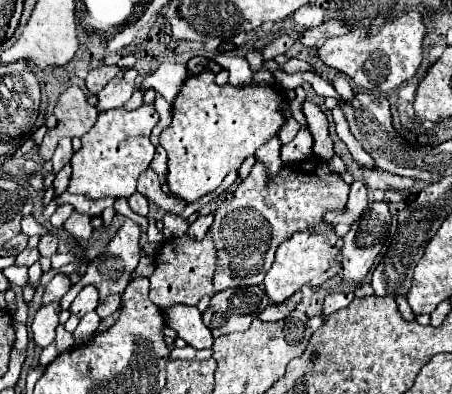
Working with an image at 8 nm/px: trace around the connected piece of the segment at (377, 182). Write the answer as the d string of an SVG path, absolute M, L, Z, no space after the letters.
M363 167L363 179L365 179L365 183L367 183L369 189L383 189L383 191L389 191L389 189L405 191L405 189L413 187L413 183L415 183L413 179L397 177L397 175L391 175L391 173L387 173L387 171L367 169L367 167Z

